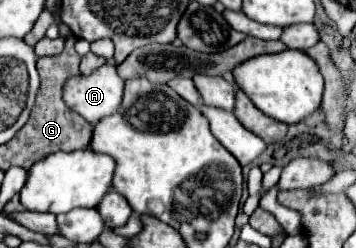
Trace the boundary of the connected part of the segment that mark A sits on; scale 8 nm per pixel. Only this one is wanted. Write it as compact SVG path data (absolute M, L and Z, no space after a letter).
M104 63L90 75L70 77L62 93L64 103L94 125L120 107L122 91L124 81L118 77L116 67Z

